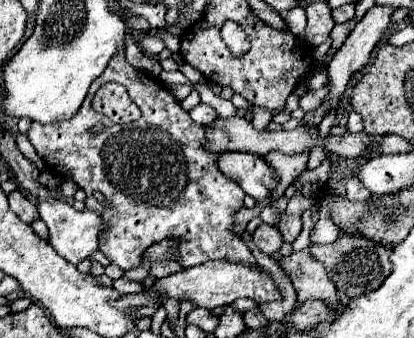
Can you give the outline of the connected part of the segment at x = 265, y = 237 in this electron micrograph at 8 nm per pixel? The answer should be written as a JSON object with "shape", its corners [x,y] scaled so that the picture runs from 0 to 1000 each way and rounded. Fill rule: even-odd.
{"shape":[[[626,663],[626,675],[611,686],[611,716],[626,728],[630,746],[659,751],[659,746],[669,746],[679,734],[684,704],[679,704],[669,675],[659,675],[650,663]]]}

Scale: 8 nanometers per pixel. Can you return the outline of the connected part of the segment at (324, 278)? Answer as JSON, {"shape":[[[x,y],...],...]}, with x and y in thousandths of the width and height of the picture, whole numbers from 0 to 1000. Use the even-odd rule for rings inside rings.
{"shape":[[[751,722],[727,746],[708,746],[703,757],[674,775],[674,787],[698,805],[703,834],[717,858],[717,876],[722,876],[717,905],[746,882],[775,882],[800,911],[824,905],[809,846],[790,811],[790,793],[780,787],[780,775],[761,769],[746,740],[751,740]]]}

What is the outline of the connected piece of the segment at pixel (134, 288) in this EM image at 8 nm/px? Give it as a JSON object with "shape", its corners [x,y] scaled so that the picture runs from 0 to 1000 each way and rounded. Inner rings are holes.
{"shape":[[[297,822],[278,828],[273,846],[278,846],[278,858],[292,864],[292,870],[321,870],[321,864],[341,864],[341,858],[345,858],[345,846],[341,846],[336,834],[312,834],[312,828],[297,828]]]}

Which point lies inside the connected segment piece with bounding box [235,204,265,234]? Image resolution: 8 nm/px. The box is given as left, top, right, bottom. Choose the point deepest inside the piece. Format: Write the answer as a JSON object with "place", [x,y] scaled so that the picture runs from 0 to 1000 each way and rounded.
{"place":[592,636]}

